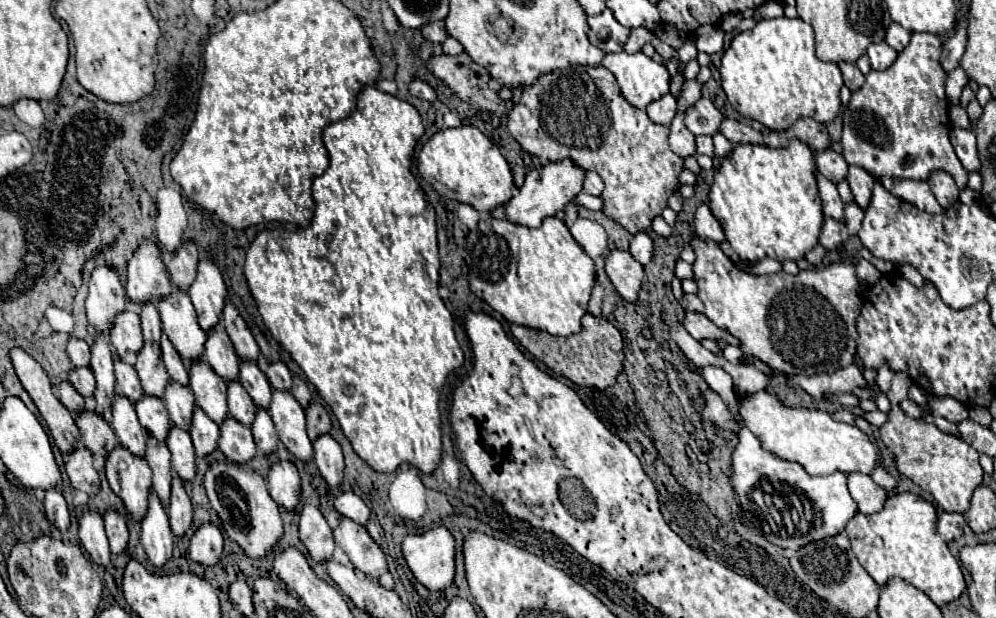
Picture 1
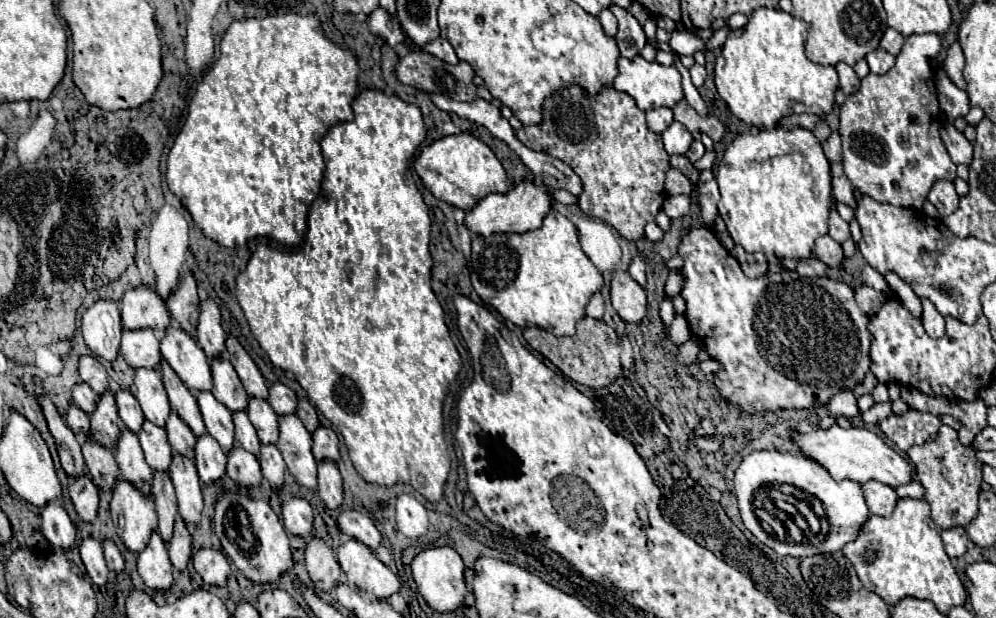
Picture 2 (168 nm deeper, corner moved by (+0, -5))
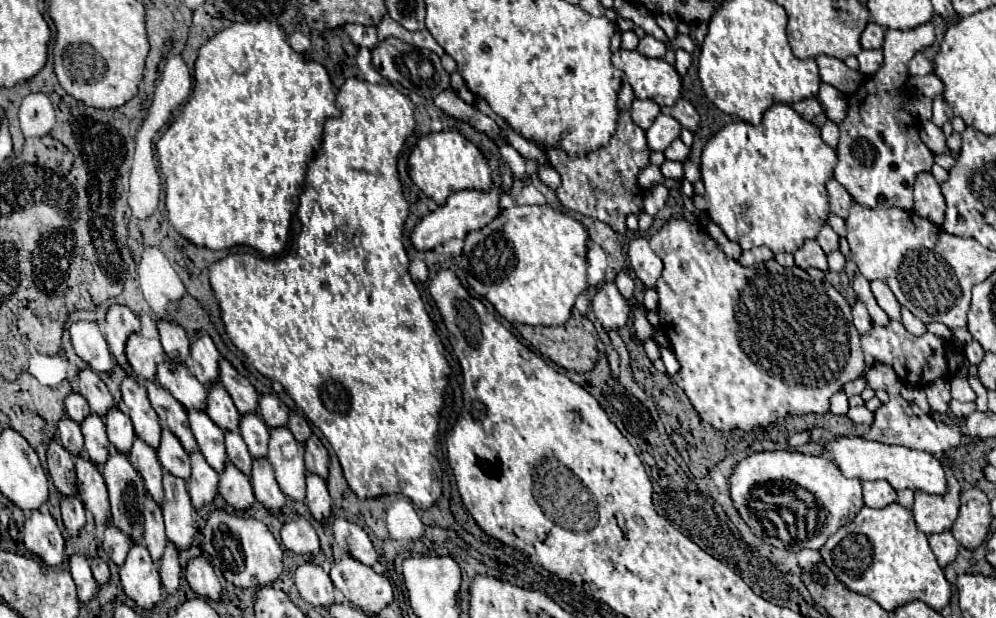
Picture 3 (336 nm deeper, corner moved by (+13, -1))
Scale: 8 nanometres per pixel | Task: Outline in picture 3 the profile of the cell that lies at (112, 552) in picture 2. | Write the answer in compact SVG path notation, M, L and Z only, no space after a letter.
M94 556L94 558L92 558L90 568L92 568L92 574L94 574L96 582L100 582L100 584L108 582L108 578L110 578L110 570L108 570L108 564L106 564L100 556Z

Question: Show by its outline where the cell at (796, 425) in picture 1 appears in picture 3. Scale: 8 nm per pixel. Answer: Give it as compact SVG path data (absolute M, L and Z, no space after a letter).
M840 436L826 444L826 452L834 458L834 464L848 478L858 480L886 480L894 490L924 490L928 494L944 494L946 492L946 476L942 464L936 456L928 452L910 450L904 446L886 446L880 442L864 440L860 436Z

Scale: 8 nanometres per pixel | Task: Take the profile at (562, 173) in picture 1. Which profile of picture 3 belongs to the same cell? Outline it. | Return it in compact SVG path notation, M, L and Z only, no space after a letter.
M492 188L488 192L482 190L462 190L462 192L454 192L444 206L440 206L438 210L430 212L428 216L422 218L422 222L412 230L412 244L418 250L432 250L438 244L448 242L450 238L460 238L464 240L468 232L472 230L480 230L484 228L484 224L492 222L496 216L500 216L502 206L500 206L500 198L502 198L502 190Z

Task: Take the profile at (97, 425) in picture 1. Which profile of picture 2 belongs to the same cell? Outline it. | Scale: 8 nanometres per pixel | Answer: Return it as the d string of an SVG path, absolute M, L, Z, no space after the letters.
M89 438L83 444L83 456L85 456L85 464L89 468L93 484L101 490L113 490L119 478L119 468L113 452Z

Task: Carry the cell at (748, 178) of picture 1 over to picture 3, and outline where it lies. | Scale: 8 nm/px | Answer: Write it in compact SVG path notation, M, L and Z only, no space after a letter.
M772 106L758 126L748 122L726 124L712 136L702 152L700 172L706 186L708 214L712 222L726 234L728 240L740 244L742 250L768 246L772 252L796 252L804 240L816 238L828 218L826 180L836 166L836 152L820 138L820 130L800 118L790 106Z

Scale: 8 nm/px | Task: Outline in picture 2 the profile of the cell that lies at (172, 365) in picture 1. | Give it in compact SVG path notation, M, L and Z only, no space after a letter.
M165 360L161 362L161 374L163 374L163 386L167 392L171 410L177 412L177 416L193 430L195 436L203 436L205 424L201 420L201 412L195 396L185 388L185 384L181 384L179 376L173 372L173 368L169 368L169 364L165 364Z

